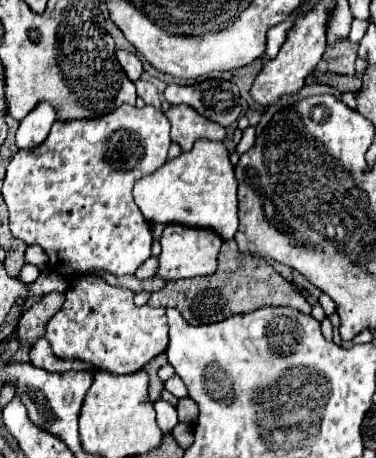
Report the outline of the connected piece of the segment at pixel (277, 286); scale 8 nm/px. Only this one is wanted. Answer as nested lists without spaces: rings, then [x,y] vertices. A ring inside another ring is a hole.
[[[229,240],[221,248],[221,266],[211,276],[197,276],[189,280],[171,280],[159,292],[153,292],[149,306],[177,308],[189,324],[213,324],[233,314],[245,314],[263,306],[291,306],[305,314],[311,312],[311,304],[295,290],[291,282],[279,276],[273,266],[259,256],[241,254],[237,242]]]

